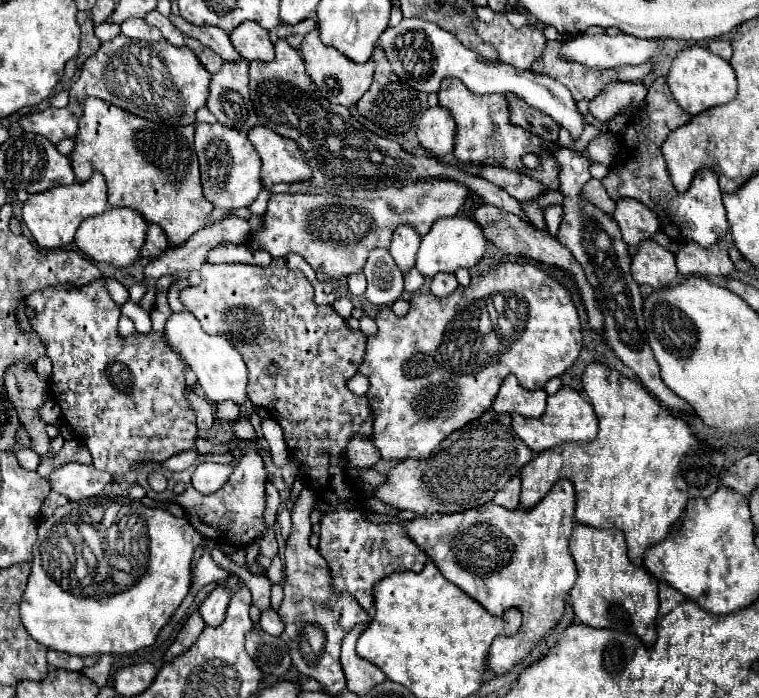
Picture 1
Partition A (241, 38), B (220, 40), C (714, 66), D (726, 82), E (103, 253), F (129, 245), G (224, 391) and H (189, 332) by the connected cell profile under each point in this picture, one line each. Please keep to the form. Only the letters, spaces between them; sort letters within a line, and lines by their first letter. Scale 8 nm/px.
A
B
C D
E F
G H

